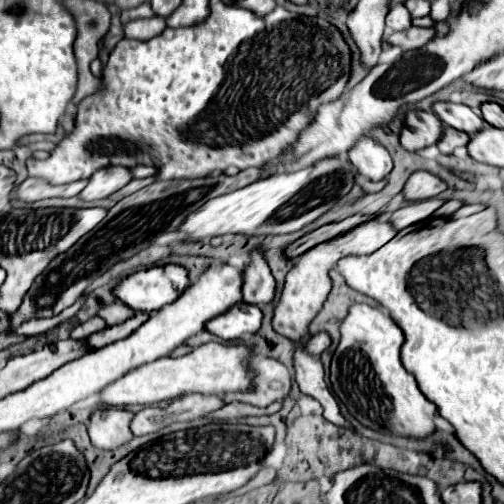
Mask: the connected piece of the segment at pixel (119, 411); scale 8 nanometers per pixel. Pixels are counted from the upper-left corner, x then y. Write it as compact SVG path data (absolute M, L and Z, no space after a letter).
M101 408L95 410L89 418L89 438L93 446L103 448L103 450L113 450L123 446L133 438L131 434L131 420L133 412L125 408Z

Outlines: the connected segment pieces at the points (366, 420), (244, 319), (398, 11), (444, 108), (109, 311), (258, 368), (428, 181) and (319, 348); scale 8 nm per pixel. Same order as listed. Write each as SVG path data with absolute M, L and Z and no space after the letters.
M353 304L331 360L331 390L359 424L399 438L427 438L435 432L435 404L423 396L415 376L405 370L401 362L403 342L403 330L383 308Z
M237 302L229 312L211 318L205 324L205 330L223 338L223 340L239 340L241 336L251 336L261 326L261 310L247 302Z
M393 6L387 14L387 30L399 32L399 30L407 30L411 26L411 14L405 10L405 6Z
M435 102L431 106L431 110L437 114L437 118L441 118L443 124L455 128L455 130L463 130L467 134L475 134L485 126L485 120L481 116L477 116L469 106L465 104L453 104L453 102Z
M113 302L113 304L107 304L107 306L99 306L97 314L107 322L107 326L115 326L115 324L125 322L135 312L131 308L127 308L125 304L121 304L121 302Z
M255 358L251 362L255 390L251 392L235 392L223 396L225 402L247 402L253 406L269 406L277 400L289 396L291 390L291 370L275 358Z
M413 172L403 188L403 196L411 202L417 202L417 200L427 200L427 198L435 198L437 194L441 194L443 190L447 188L447 184L429 174L429 172Z
M321 332L321 334L313 334L311 340L309 340L309 344L307 344L307 350L309 350L311 354L319 356L325 348L329 348L329 344L331 344L329 334L325 334L325 332Z

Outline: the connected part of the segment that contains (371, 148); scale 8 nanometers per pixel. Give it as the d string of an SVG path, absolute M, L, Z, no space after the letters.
M369 136L361 138L349 150L349 160L361 174L373 182L383 180L393 168L389 152L379 142L371 140Z

